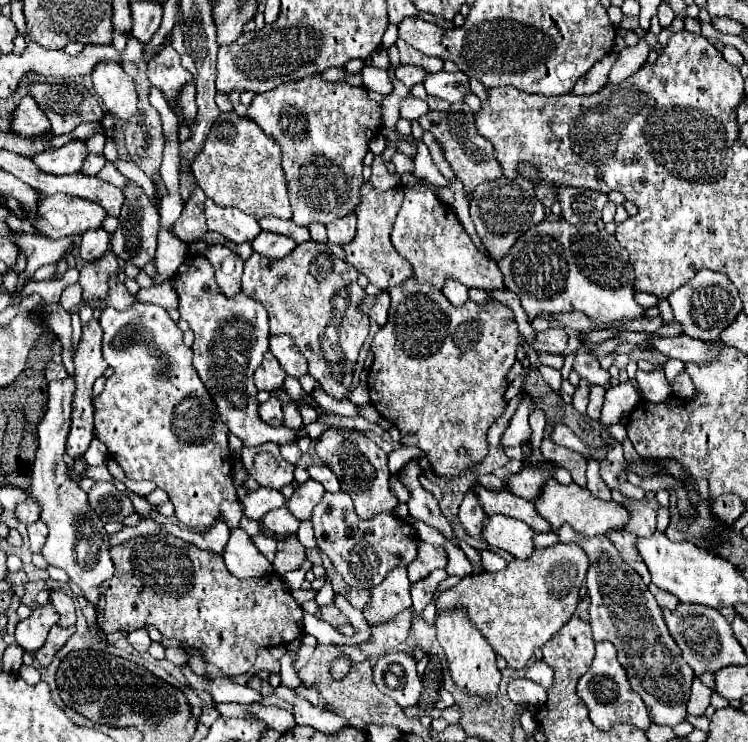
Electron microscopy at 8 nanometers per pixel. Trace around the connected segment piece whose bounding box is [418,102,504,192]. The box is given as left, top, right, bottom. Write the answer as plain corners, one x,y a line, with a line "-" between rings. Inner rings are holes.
458,102
458,104
452,104
446,112
428,112
418,122
424,130
430,130
436,136
436,140
440,142
440,146
444,150
444,158
450,162
450,166
456,174
456,180
460,180
464,184
464,190
472,192
478,184
504,176
500,162
496,162
492,142
488,142
488,138
476,134
474,112
468,108
468,104

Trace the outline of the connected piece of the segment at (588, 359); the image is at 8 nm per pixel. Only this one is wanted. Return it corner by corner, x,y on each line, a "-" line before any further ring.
582,346
576,352
576,360
574,360
574,370
580,374
580,378
588,380
590,384
598,384
602,388
608,388
610,384
610,374
608,370
604,370
598,360
588,352
586,346

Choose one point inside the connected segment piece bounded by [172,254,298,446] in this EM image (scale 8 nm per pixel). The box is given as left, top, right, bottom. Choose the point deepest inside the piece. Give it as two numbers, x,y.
232,335

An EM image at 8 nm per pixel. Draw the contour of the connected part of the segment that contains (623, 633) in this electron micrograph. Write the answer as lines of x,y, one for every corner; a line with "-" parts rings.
564,524
558,530
560,542
578,544
590,560
586,574
586,588
590,596
590,624
594,640
610,640
618,650
618,662
624,666
630,686
642,696
652,724
676,726
686,722
686,704
694,680
692,668
682,660
680,648
668,634
662,620
660,606
652,598
648,586
622,558
620,552
608,542
606,534
586,536
574,532

